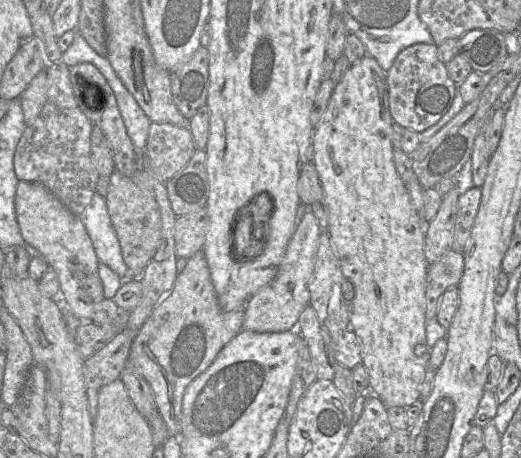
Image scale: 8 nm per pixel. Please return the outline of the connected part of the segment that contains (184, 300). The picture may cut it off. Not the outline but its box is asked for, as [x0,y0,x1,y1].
[128,251,245,437]

